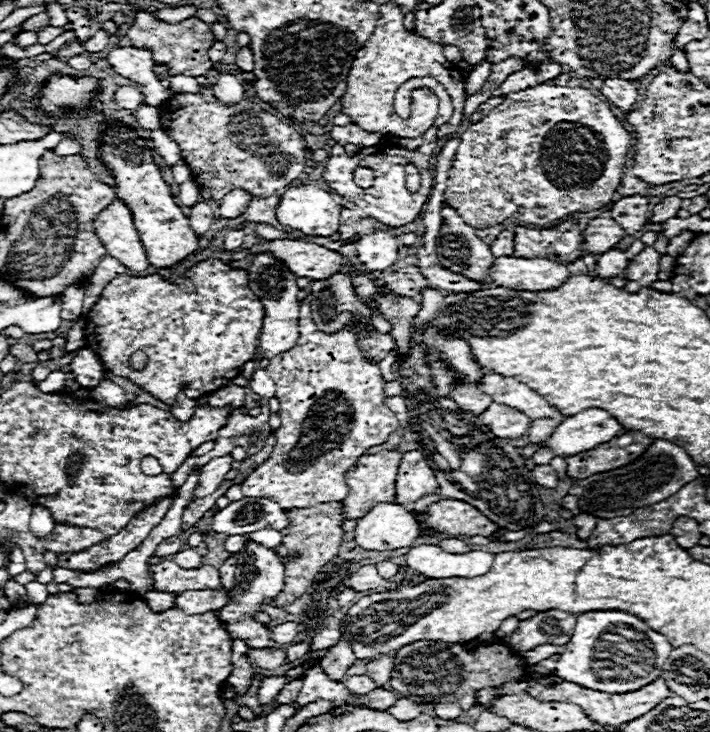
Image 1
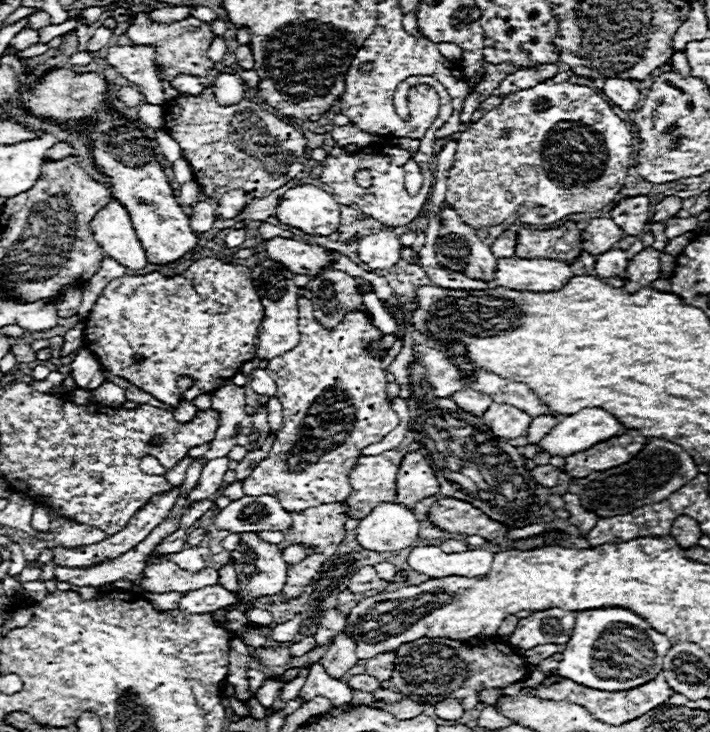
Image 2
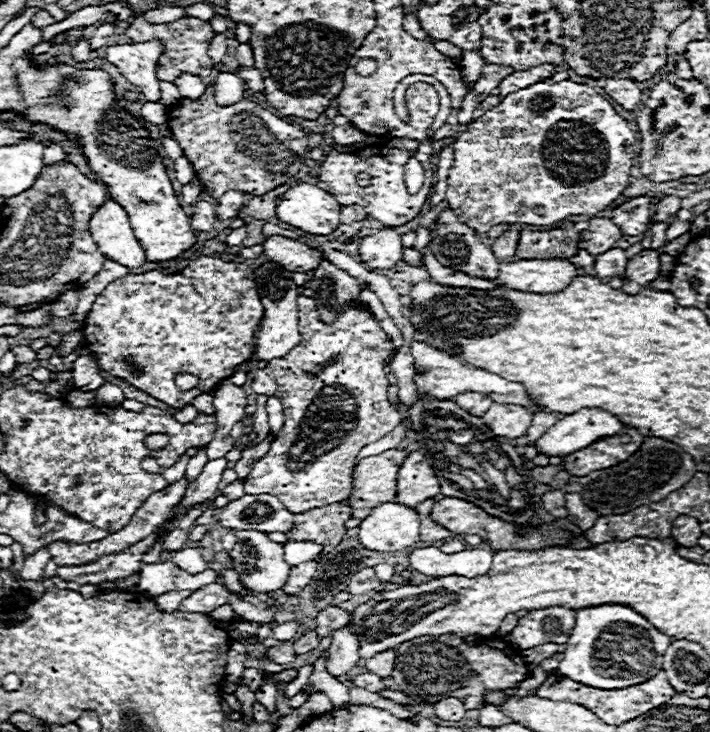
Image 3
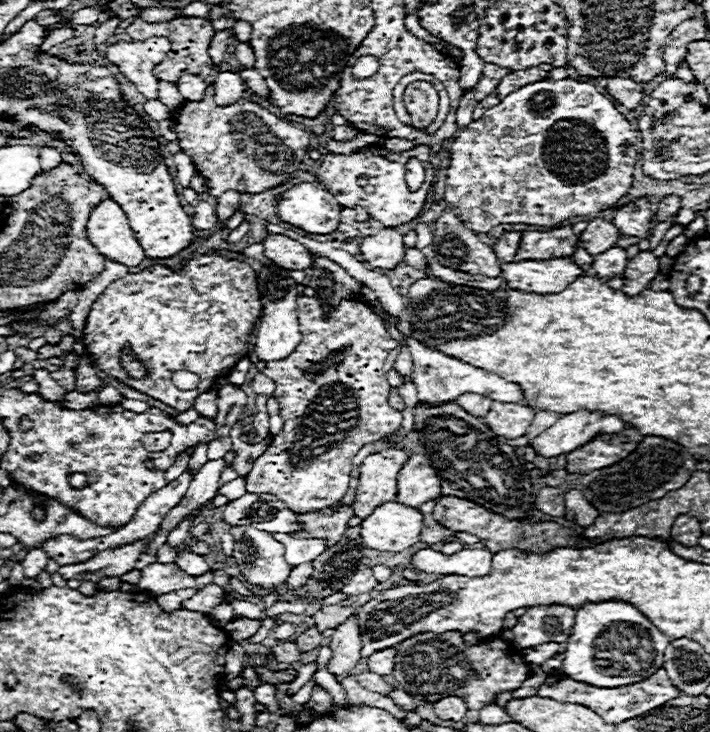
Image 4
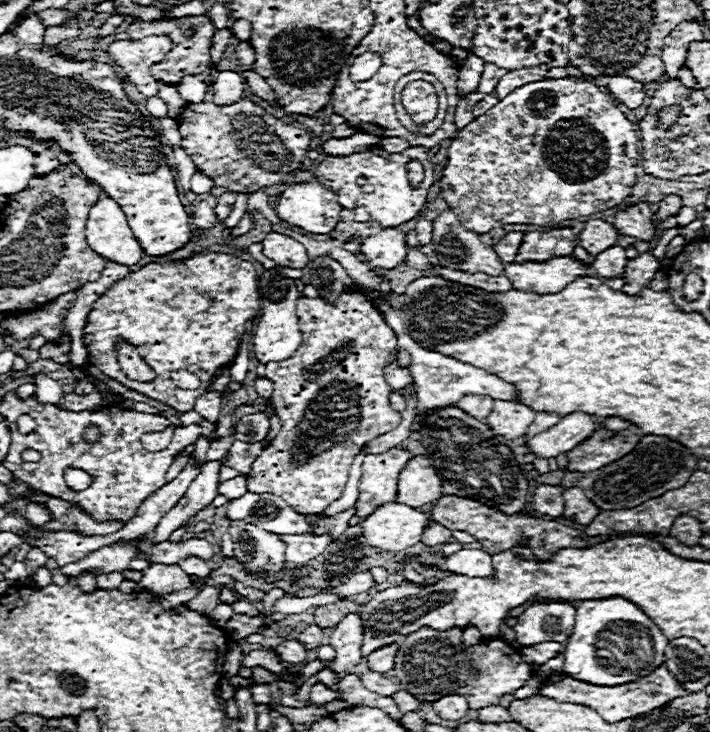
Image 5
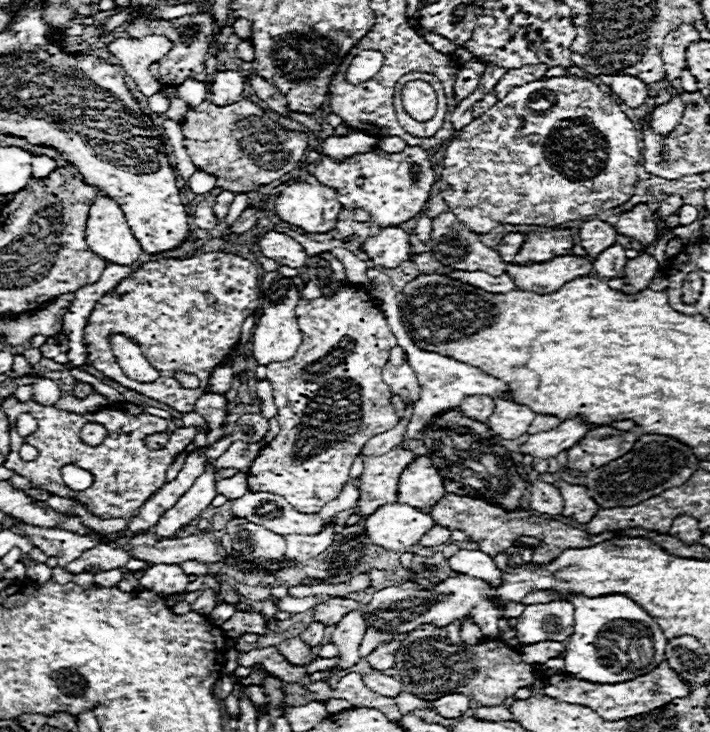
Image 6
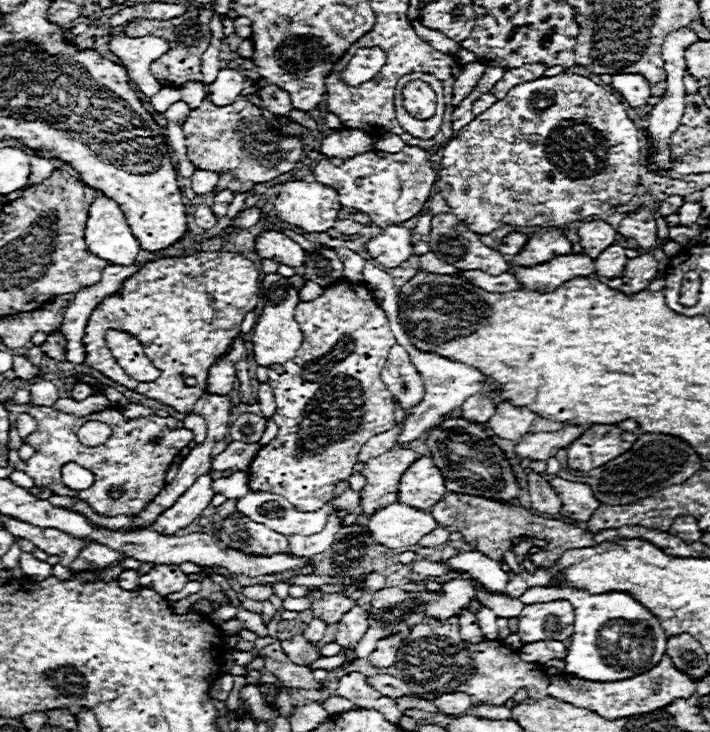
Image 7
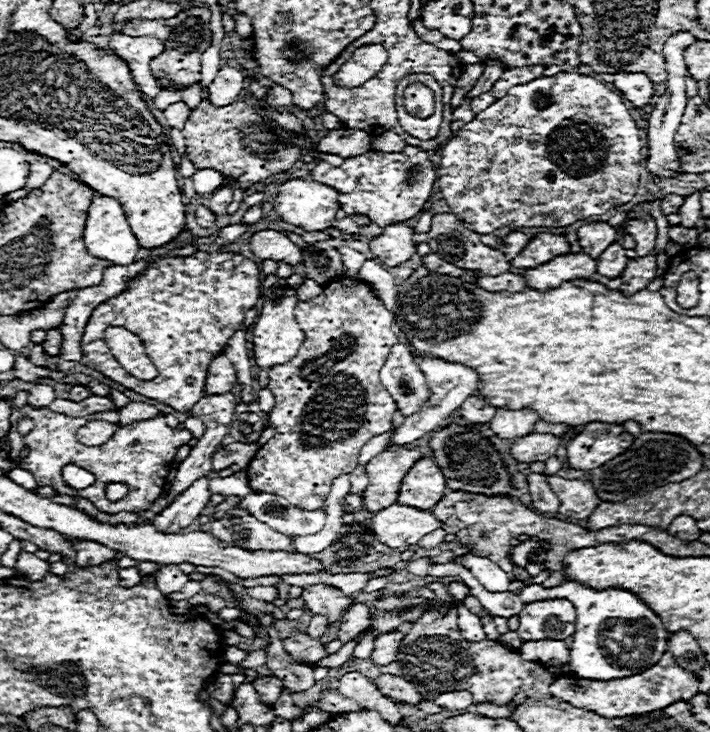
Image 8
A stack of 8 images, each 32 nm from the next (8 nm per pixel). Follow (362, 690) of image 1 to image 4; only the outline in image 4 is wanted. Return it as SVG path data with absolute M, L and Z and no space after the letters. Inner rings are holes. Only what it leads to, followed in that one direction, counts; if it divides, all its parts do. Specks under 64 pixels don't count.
M366 672L366 674L360 674L356 676L358 684L370 692L378 692L378 694L386 694L390 690L394 690L382 676L376 676L374 672Z

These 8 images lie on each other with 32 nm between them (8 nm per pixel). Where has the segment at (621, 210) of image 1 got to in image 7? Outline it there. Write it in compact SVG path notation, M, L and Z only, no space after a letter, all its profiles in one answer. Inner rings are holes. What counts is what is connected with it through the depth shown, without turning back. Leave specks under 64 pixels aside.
M644 206L636 208L634 212L628 212L616 230L618 230L618 234L622 234L626 238L634 238L640 244L642 254L646 254L650 248L654 248L656 240L658 240L654 214L652 214L652 210L648 210Z

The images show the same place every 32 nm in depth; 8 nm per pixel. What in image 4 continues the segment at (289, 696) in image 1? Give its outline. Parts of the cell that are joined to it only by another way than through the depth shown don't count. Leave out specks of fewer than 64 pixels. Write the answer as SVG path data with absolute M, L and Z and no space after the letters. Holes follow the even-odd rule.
M312 662L312 664L306 664L306 666L300 666L300 668L298 668L298 676L290 682L288 694L296 694L296 692L308 682L308 678L312 678L314 672L316 672L316 664L314 664L314 662Z

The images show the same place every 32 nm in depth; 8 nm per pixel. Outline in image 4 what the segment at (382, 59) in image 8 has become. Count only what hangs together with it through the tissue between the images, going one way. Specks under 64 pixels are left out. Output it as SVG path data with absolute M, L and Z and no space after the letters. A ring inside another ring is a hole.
M362 56L357 58L356 63L352 66L352 73L356 78L368 78L372 72L376 72L378 60L374 56Z

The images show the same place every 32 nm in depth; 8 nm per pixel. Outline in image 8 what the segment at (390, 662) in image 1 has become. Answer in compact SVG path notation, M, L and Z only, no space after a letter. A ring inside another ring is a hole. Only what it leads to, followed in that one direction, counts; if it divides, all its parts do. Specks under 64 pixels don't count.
M390 632L390 634L382 634L376 638L374 642L374 652L370 656L370 660L378 666L388 666L396 660L396 654L398 654L398 648L400 648L400 642L402 642L402 634L400 632Z

